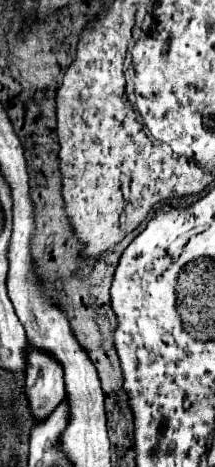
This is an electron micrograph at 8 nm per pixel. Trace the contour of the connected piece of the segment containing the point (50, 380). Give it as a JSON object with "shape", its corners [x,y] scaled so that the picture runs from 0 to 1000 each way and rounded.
{"shape":[[[144,734],[116,743],[116,773],[126,816],[107,842],[172,901],[219,893],[302,854],[302,803],[293,782],[237,756]]]}

